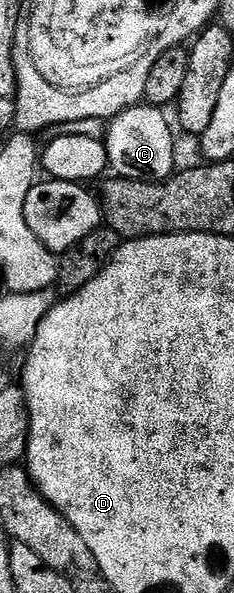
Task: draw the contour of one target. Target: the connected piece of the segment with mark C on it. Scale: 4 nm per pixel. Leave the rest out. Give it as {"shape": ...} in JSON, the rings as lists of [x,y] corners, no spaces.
{"shape":[[[134,105],[128,107],[121,115],[117,115],[111,120],[104,132],[103,142],[105,144],[105,153],[109,158],[109,167],[114,176],[138,181],[160,181],[174,174],[173,135],[169,132],[169,123],[165,120],[165,114],[166,112],[159,107]]]}

